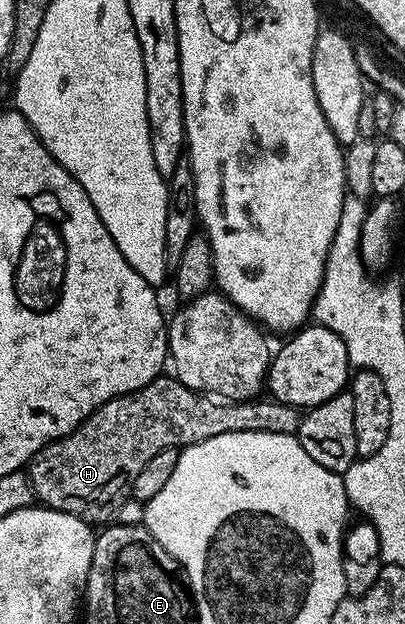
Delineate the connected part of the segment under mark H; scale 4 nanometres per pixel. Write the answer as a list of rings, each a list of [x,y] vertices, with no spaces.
[[[161,374],[142,389],[114,397],[102,404],[89,419],[81,423],[69,435],[48,443],[27,464],[26,474],[31,483],[32,494],[43,506],[70,513],[89,525],[104,525],[115,516],[116,511],[130,498],[132,482],[150,457],[158,457],[162,449],[183,449],[198,445],[210,437],[222,433],[286,433],[295,435],[300,427],[301,408],[279,403],[271,397],[257,397],[229,401],[211,393],[195,391],[182,385],[171,374]]]

